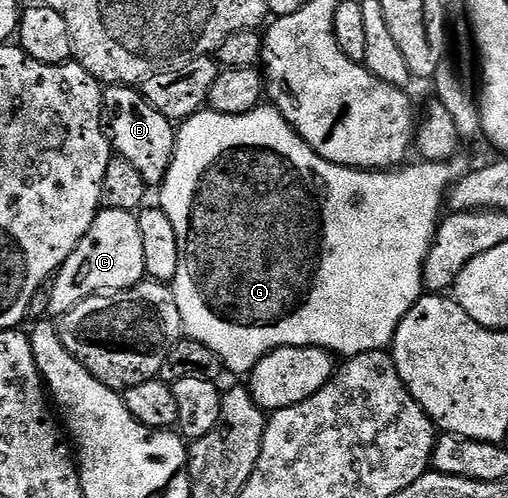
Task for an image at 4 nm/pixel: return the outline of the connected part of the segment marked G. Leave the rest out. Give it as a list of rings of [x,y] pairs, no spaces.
[[[258,107],[252,113],[238,115],[237,117],[222,115],[221,113],[211,111],[201,111],[183,122],[183,124],[179,126],[176,134],[176,150],[172,156],[168,173],[164,177],[164,183],[159,186],[158,189],[158,193],[160,193],[158,205],[159,208],[166,211],[166,215],[170,215],[170,224],[174,227],[174,235],[178,235],[178,275],[174,275],[174,279],[170,283],[170,288],[178,303],[178,311],[180,312],[180,318],[184,324],[183,332],[187,334],[191,340],[202,343],[206,347],[210,347],[210,351],[217,353],[221,359],[223,368],[227,370],[227,372],[229,369],[232,373],[244,373],[243,375],[251,374],[253,367],[255,367],[267,353],[271,353],[273,349],[281,349],[282,347],[314,347],[315,349],[326,349],[333,355],[339,355],[339,353],[341,353],[341,358],[344,359],[353,357],[359,353],[365,353],[366,351],[374,351],[375,349],[387,350],[396,337],[400,321],[411,311],[425,292],[424,263],[428,260],[428,252],[432,246],[432,240],[436,238],[436,227],[442,220],[440,208],[442,210],[445,208],[446,194],[451,190],[452,186],[460,180],[462,174],[465,172],[466,166],[458,161],[459,159],[451,159],[449,161],[421,160],[419,162],[420,165],[408,165],[409,163],[404,163],[399,167],[393,167],[383,171],[351,169],[345,165],[335,165],[326,159],[322,159],[315,153],[315,151],[293,131],[291,125],[288,124],[288,120],[286,120],[275,107],[264,108],[265,107]]]

